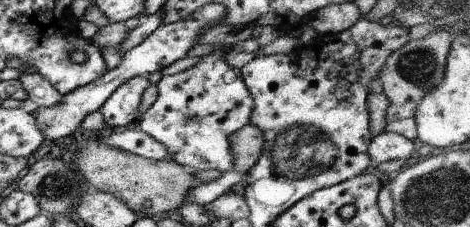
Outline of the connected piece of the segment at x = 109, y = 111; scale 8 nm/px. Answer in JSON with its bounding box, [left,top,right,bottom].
[99,76,149,129]

